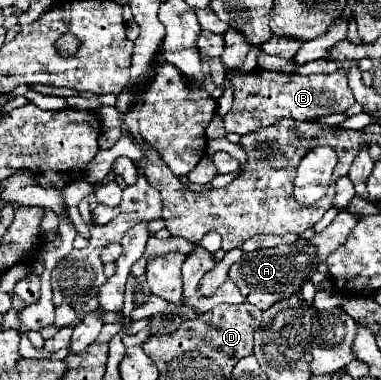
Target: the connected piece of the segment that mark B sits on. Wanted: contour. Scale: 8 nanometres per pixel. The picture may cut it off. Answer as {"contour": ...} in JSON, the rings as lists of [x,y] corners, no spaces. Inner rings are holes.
{"contour":[[[256,69],[256,93],[234,93],[234,105],[224,117],[224,127],[228,133],[246,135],[278,123],[280,119],[312,121],[332,113],[344,113],[354,103],[354,95],[348,87],[348,73],[338,69],[330,75],[294,75],[294,73],[274,73],[266,69]]]}

